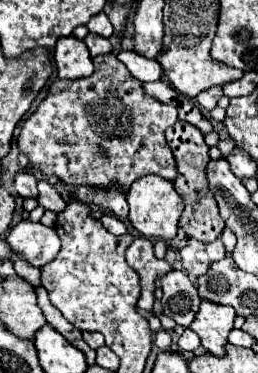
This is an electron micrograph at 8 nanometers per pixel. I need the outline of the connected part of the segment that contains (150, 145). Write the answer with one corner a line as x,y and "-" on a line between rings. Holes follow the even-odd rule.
106,53
106,55
98,55
94,57
94,73
90,77
84,79
74,79
74,81
66,81
66,79
56,79
46,95
46,99
38,105
38,109
24,121
22,131
18,135
18,149
20,153
28,155
30,165
34,167
34,171
48,175
48,177
58,177
60,181
68,183
68,185
96,185
96,187
104,187
110,181
120,181
120,185
124,189
128,189
132,185
132,181
136,181
142,175
154,173
160,175
164,179
174,179
176,175
176,163
174,163
174,155
164,139
164,131
166,127
174,125
178,119
176,109
170,105
162,105
156,99
150,99
150,95
144,93
142,83
130,75
130,71
126,71
126,67
116,59
114,53
-
120,121
130,121
130,131
124,133
114,133
114,135
106,135
104,131
108,131
110,123
114,123
114,129
120,127
-
98,145
102,145
108,151
108,157
100,157
98,155

